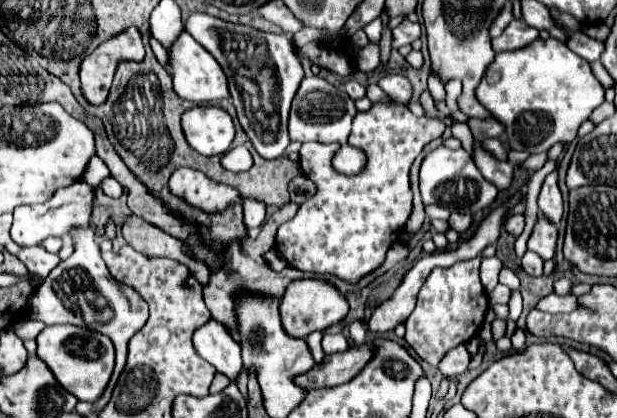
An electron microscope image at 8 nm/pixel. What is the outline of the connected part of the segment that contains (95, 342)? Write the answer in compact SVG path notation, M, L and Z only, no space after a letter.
M52 325L46 327L38 337L38 351L36 355L50 367L56 381L80 401L96 401L114 369L114 345L112 341L88 327L76 325Z

